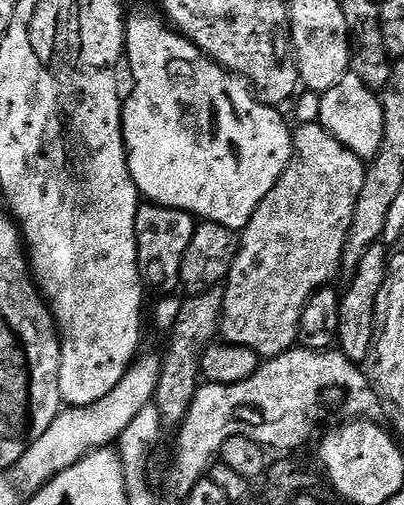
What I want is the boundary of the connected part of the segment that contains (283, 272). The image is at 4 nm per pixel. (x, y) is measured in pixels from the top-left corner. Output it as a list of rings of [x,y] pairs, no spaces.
[[[298,124],[293,129],[294,155],[290,157],[284,174],[268,190],[264,202],[256,206],[252,218],[241,229],[236,262],[224,281],[222,293],[222,327],[220,336],[227,344],[248,346],[260,358],[284,354],[298,344],[300,314],[313,292],[327,287],[342,267],[342,251],[356,198],[364,186],[366,164],[348,146],[336,142],[332,134],[317,124]]]

